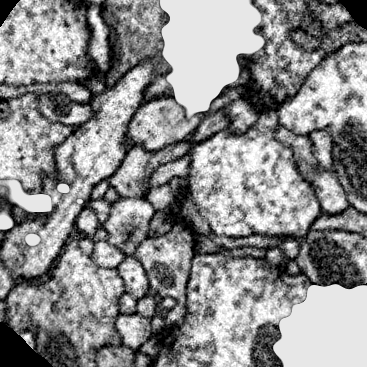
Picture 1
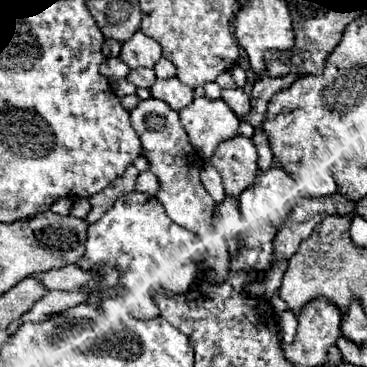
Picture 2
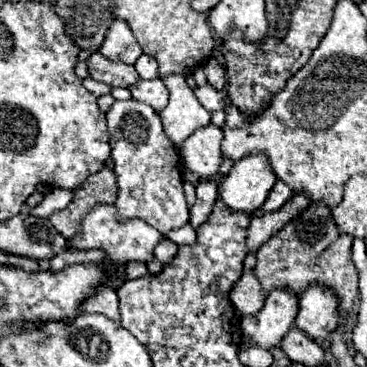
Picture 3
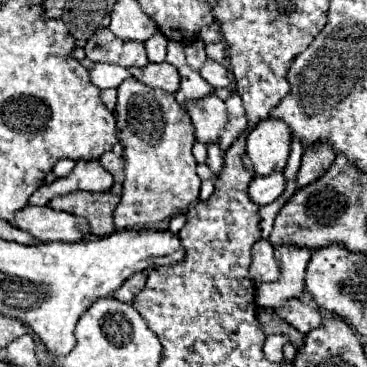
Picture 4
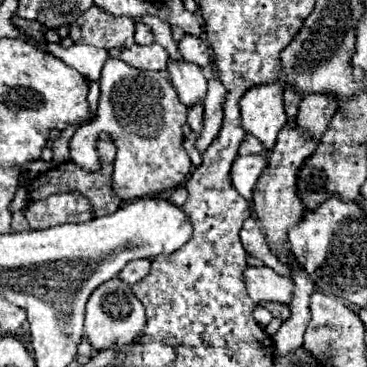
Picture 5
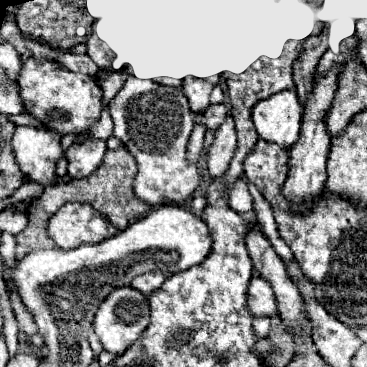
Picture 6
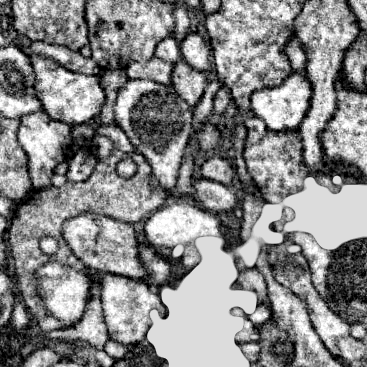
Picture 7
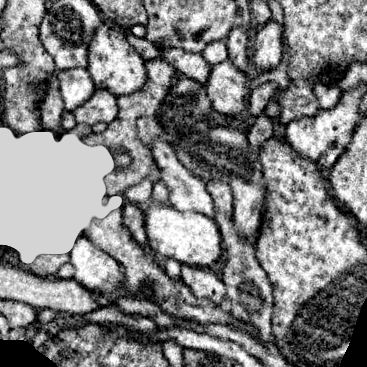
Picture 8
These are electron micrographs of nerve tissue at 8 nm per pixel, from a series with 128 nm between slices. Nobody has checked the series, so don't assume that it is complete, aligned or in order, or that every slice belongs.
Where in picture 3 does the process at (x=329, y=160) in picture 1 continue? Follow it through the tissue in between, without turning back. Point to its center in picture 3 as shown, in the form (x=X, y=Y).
(x=105, y=300)

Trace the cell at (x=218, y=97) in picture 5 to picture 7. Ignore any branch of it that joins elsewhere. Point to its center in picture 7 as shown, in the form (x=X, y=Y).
(x=217, y=168)

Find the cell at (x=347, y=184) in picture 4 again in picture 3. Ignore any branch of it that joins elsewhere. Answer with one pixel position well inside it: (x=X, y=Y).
(x=303, y=254)

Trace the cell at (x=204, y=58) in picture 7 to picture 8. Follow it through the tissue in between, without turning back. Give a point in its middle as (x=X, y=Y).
(x=237, y=44)

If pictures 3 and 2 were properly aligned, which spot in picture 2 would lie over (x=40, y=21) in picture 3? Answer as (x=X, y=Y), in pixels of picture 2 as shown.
(x=59, y=25)

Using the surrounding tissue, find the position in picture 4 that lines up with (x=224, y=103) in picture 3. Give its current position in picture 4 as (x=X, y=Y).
(x=232, y=84)

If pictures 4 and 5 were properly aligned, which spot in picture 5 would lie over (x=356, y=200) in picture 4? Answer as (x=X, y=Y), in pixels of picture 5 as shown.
(x=346, y=176)

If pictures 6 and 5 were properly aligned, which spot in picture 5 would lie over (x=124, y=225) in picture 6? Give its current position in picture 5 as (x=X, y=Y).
(x=115, y=209)

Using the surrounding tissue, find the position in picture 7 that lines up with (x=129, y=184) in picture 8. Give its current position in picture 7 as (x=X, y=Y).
(x=133, y=204)

